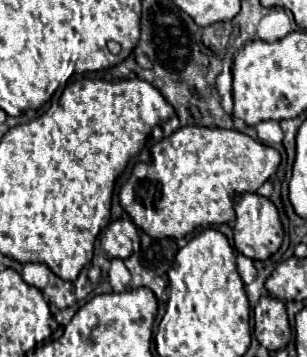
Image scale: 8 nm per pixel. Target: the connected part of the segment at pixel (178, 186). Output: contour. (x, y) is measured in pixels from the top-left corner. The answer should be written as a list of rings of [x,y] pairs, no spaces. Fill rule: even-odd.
[[[183,126],[151,148],[149,162],[137,162],[119,200],[137,228],[151,238],[185,238],[197,228],[235,220],[231,196],[235,190],[257,192],[281,164],[281,154],[251,136],[205,126]]]

